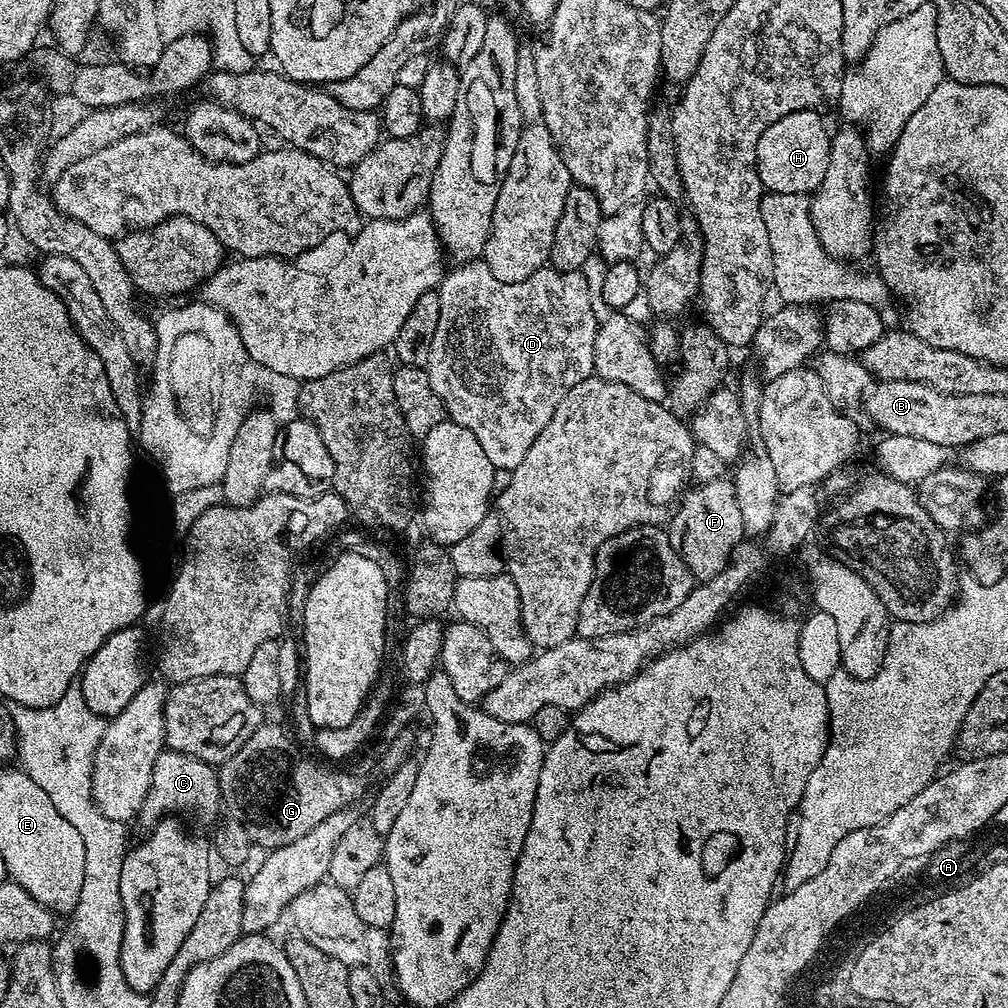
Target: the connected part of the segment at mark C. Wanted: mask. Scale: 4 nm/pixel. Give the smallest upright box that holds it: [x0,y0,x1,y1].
[139,750,221,826]

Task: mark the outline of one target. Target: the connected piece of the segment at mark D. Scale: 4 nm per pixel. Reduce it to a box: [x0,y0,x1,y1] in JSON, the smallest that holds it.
[426,266,598,470]

